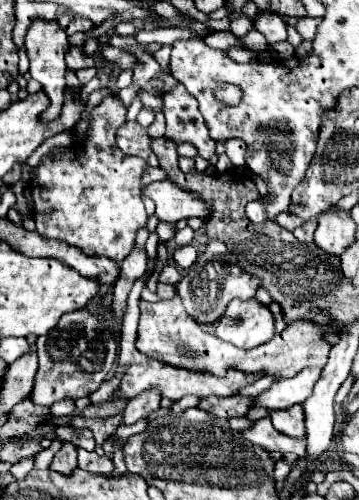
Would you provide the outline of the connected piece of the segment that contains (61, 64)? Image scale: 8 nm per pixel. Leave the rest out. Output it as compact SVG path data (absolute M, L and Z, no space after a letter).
M35 19L33 25L29 27L27 31L27 37L25 37L25 47L27 47L27 55L29 55L29 61L31 61L31 67L29 67L29 73L35 81L39 81L43 85L43 91L45 95L49 97L49 107L39 115L39 123L47 125L51 123L53 119L57 119L61 115L61 109L63 109L63 101L65 101L65 53L69 51L69 39L67 39L67 33L57 25L57 21L41 21L41 19Z

